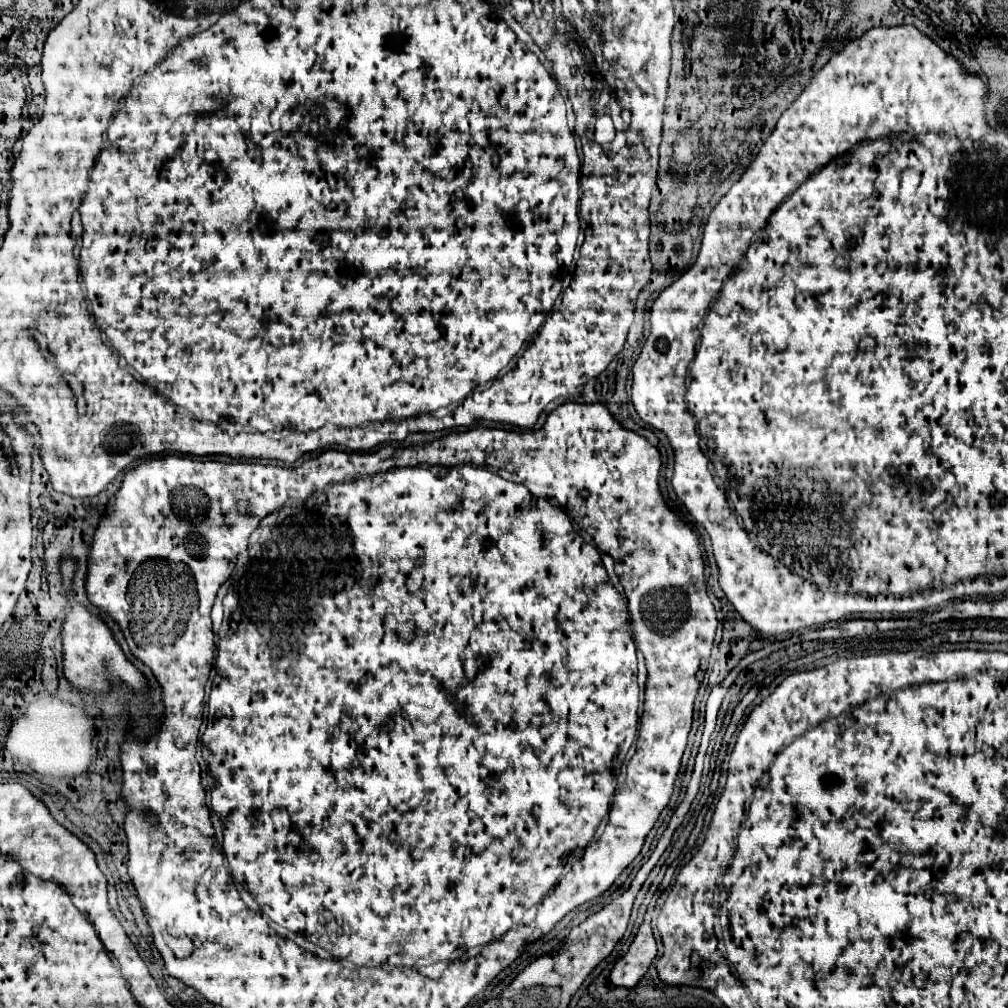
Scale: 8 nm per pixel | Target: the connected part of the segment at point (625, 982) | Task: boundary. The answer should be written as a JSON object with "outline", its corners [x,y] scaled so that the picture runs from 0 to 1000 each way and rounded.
{"outline":[[[639,913],[623,944],[609,956],[605,964],[607,976],[617,980],[629,980],[637,972],[637,968],[643,964],[647,952],[651,950],[651,944],[653,940],[651,940],[645,913]]]}

